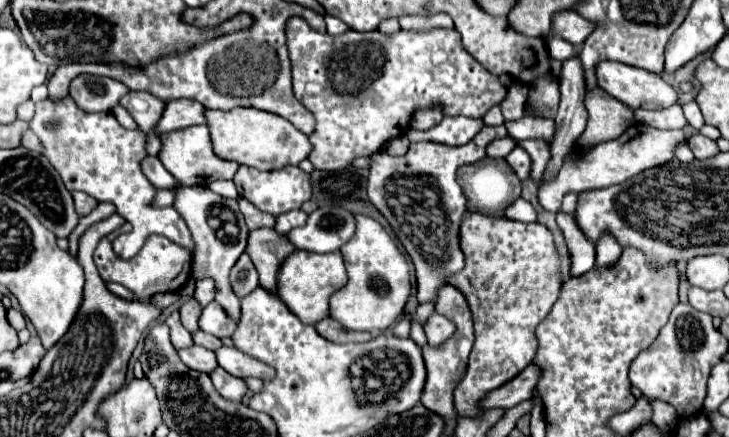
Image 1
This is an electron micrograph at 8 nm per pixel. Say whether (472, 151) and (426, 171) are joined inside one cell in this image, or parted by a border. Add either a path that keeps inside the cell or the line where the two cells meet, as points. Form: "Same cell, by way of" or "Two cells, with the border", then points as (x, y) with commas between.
Same cell, by way of (441, 158)

